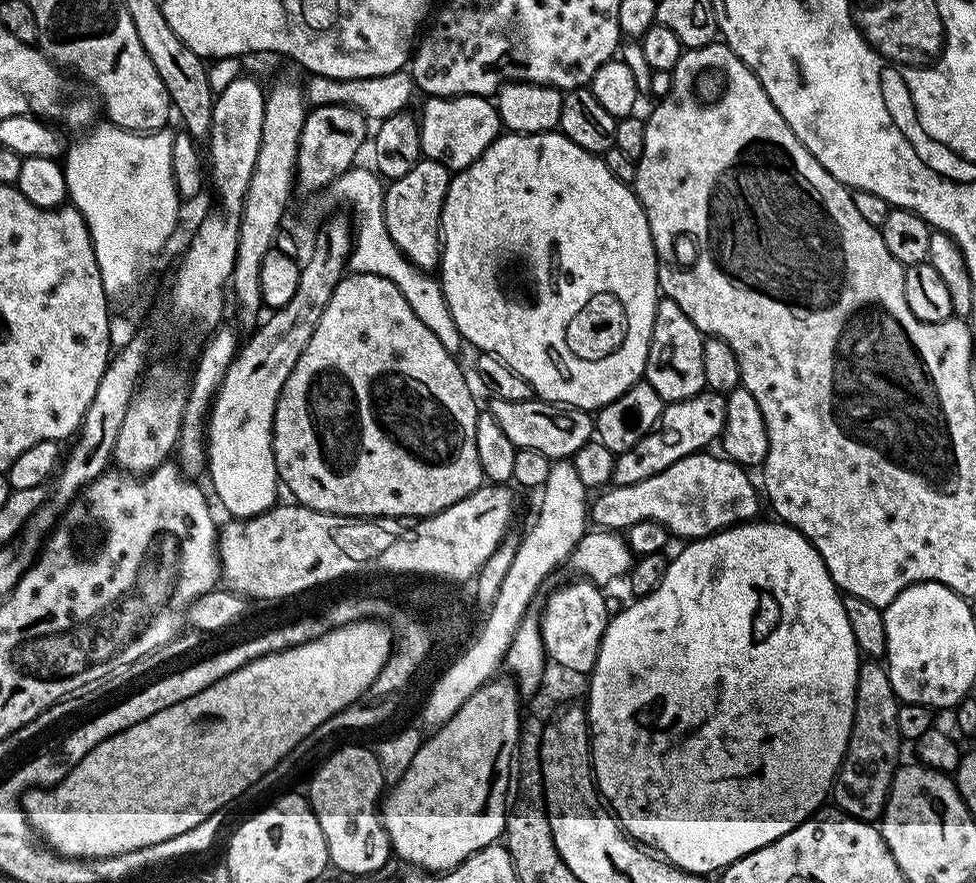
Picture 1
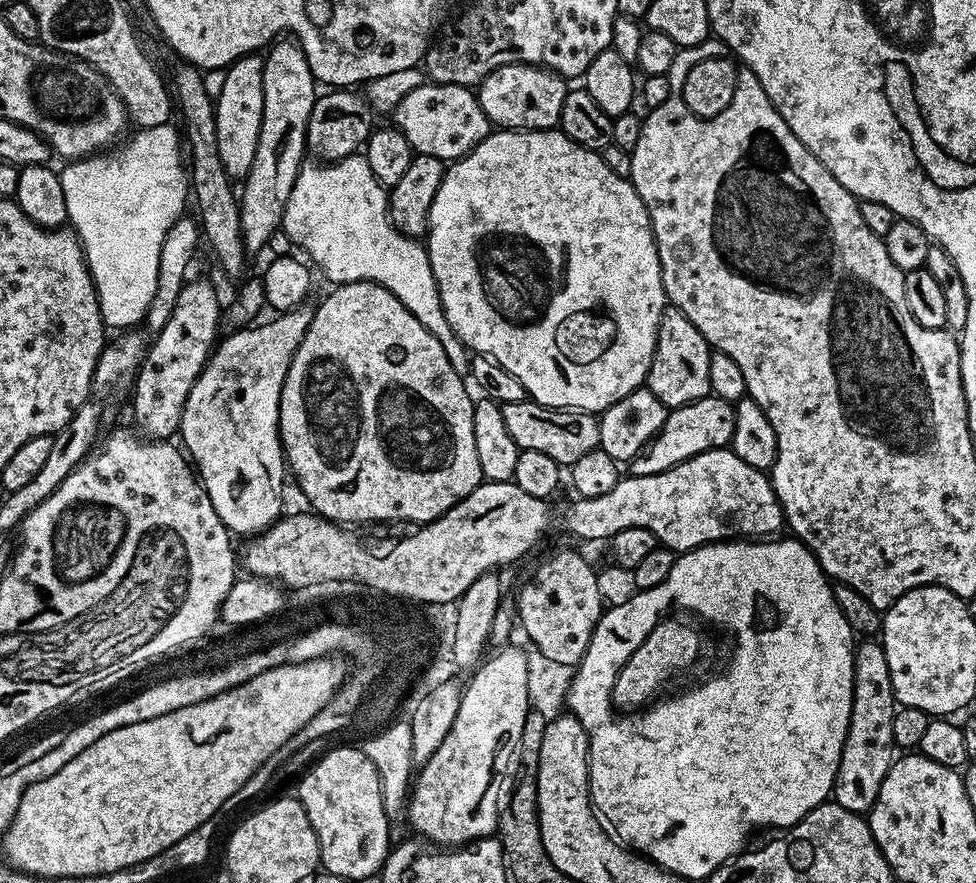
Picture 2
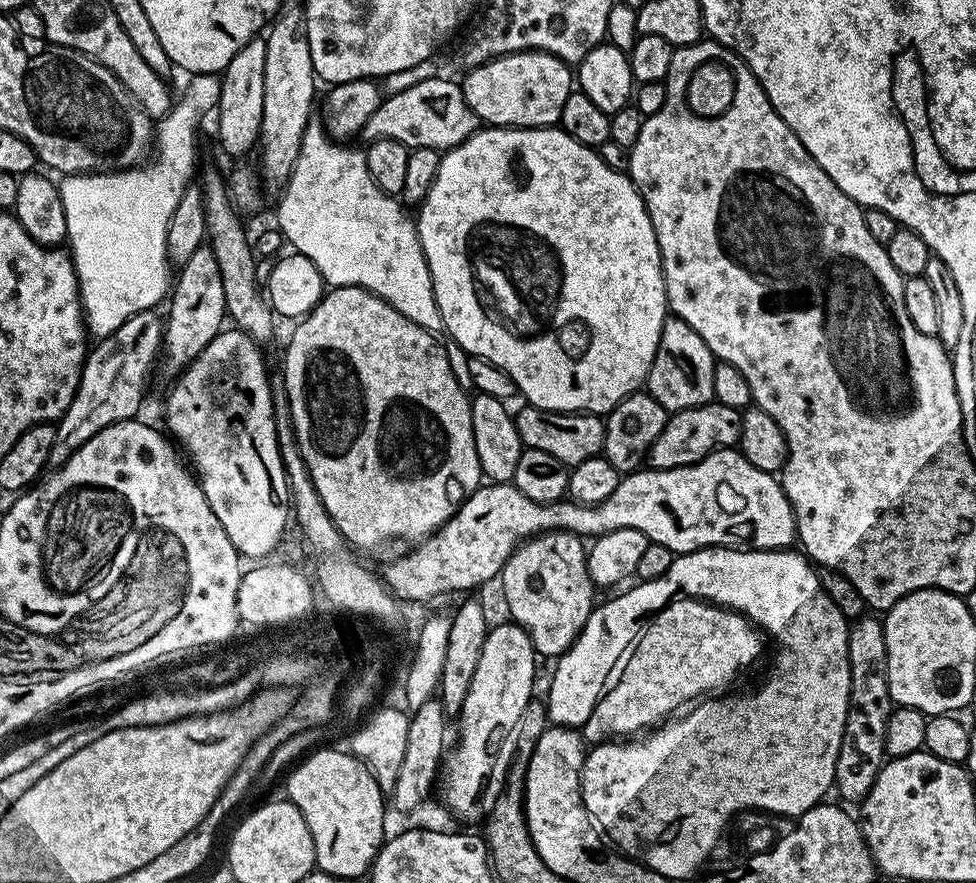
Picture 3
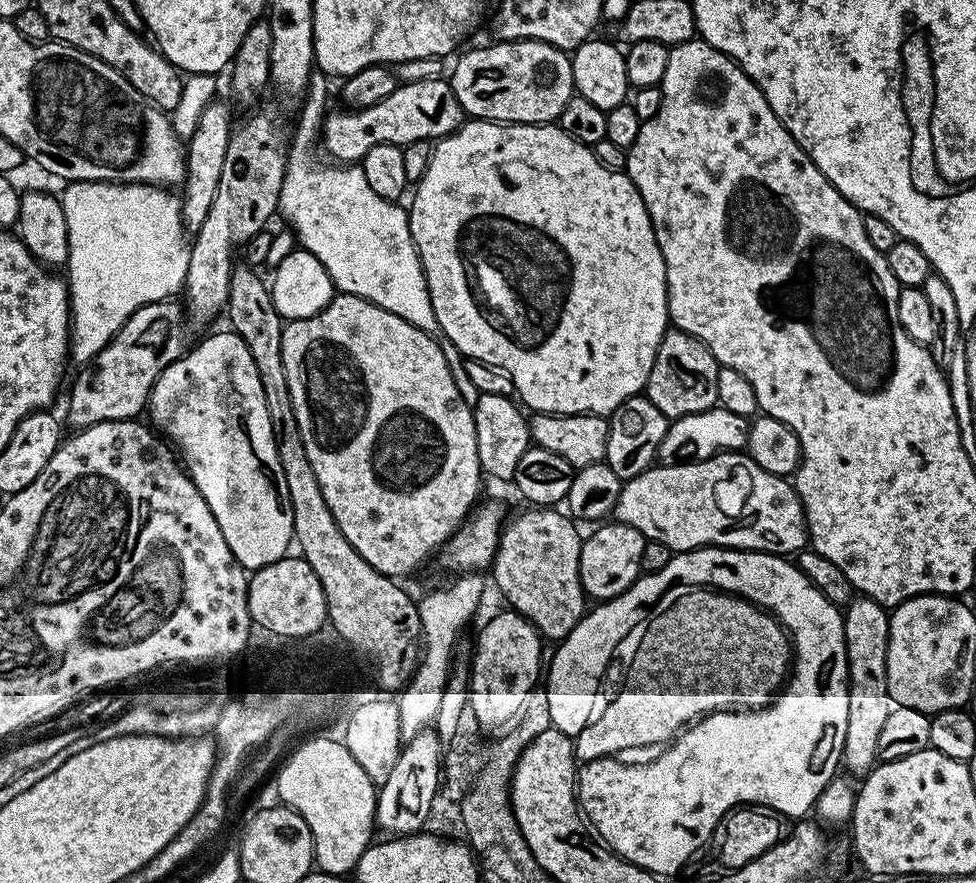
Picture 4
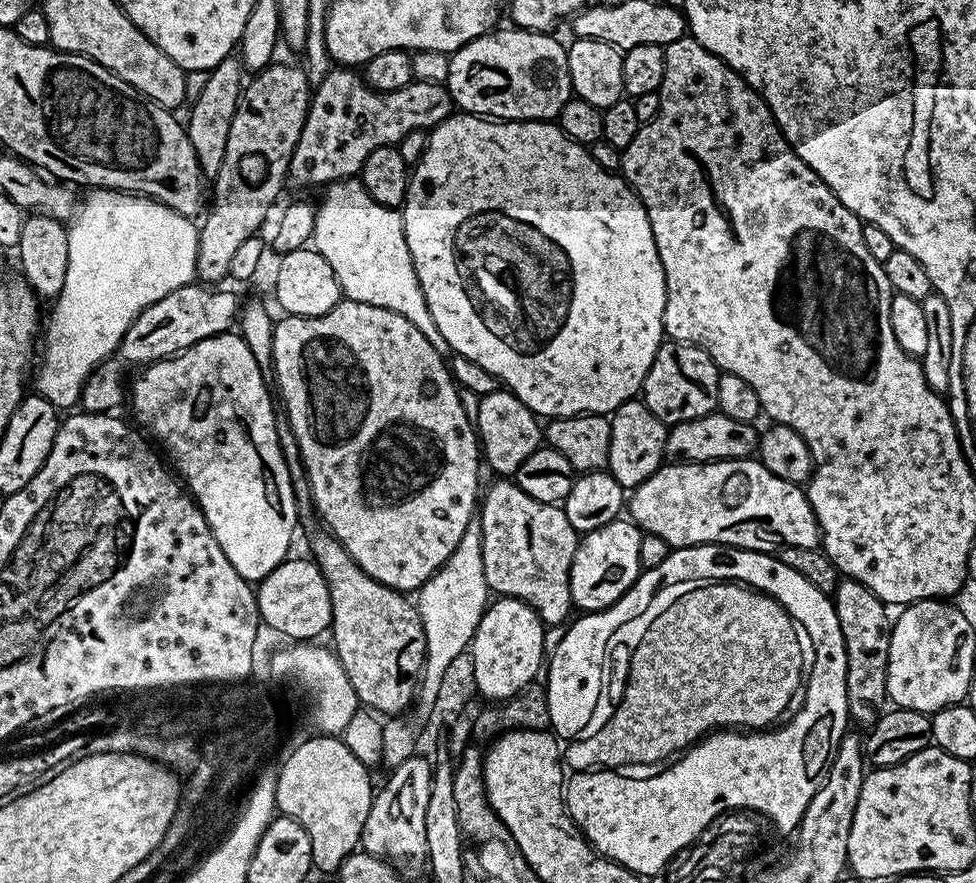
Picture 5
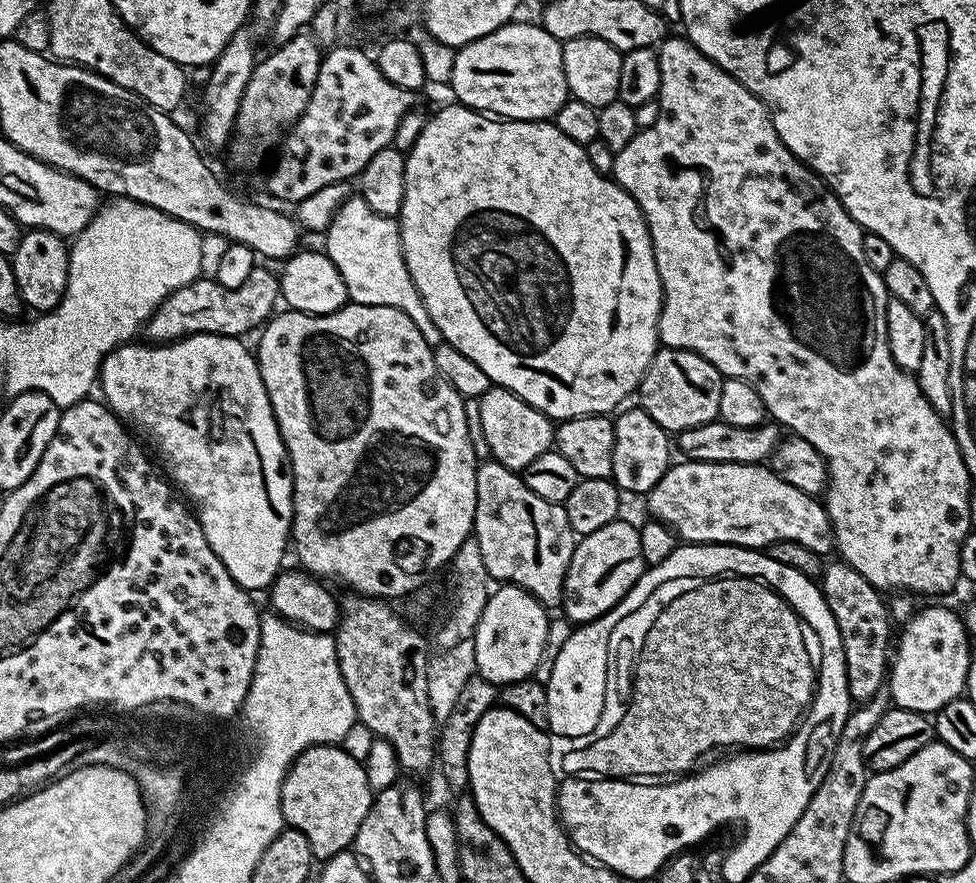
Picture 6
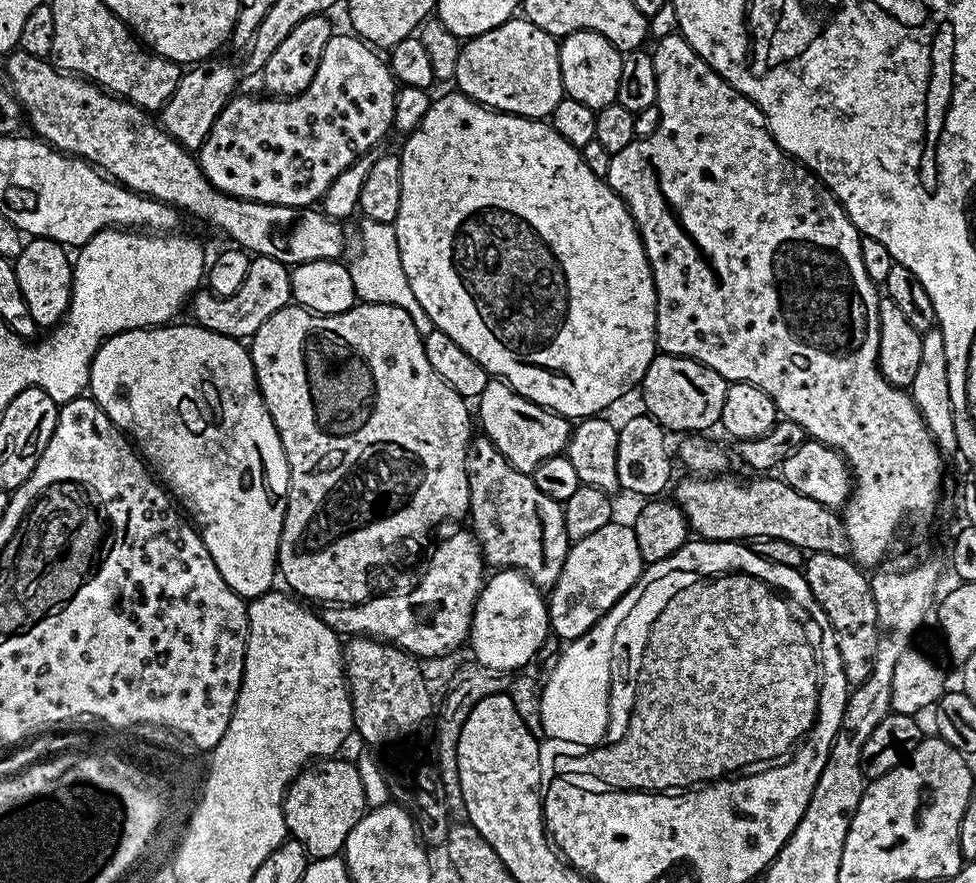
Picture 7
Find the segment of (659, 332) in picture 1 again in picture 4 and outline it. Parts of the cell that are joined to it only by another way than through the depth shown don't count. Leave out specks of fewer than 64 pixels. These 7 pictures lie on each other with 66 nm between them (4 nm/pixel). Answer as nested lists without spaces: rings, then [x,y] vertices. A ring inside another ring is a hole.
[[[673,327],[664,333],[656,351],[646,389],[648,400],[654,402],[654,406],[658,406],[658,410],[662,410],[662,414],[669,418],[689,416],[715,408],[718,404],[720,367],[712,351],[702,341],[686,334],[681,328]]]

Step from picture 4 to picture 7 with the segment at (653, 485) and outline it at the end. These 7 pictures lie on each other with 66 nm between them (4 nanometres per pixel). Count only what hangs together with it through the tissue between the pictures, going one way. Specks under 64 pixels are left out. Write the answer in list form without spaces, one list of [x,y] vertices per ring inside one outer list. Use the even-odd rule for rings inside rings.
[[[732,474],[687,477],[676,488],[674,503],[684,512],[689,529],[706,540],[751,542],[778,538],[790,542],[805,553],[825,552],[835,556],[848,556],[852,546],[841,513],[798,494],[779,478],[752,478],[735,480]]]

